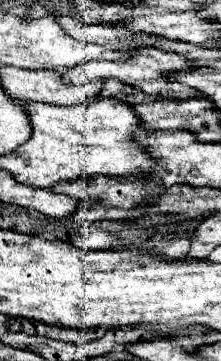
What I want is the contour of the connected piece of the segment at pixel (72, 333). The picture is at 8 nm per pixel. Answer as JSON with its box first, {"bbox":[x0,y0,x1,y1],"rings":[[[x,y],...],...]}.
{"bbox":[36,322,94,344],"rings":[[[38,322],[36,330],[40,336],[52,338],[52,340],[64,340],[64,342],[76,342],[76,344],[94,340],[94,330],[86,330],[86,328],[56,328],[56,326]]]}

